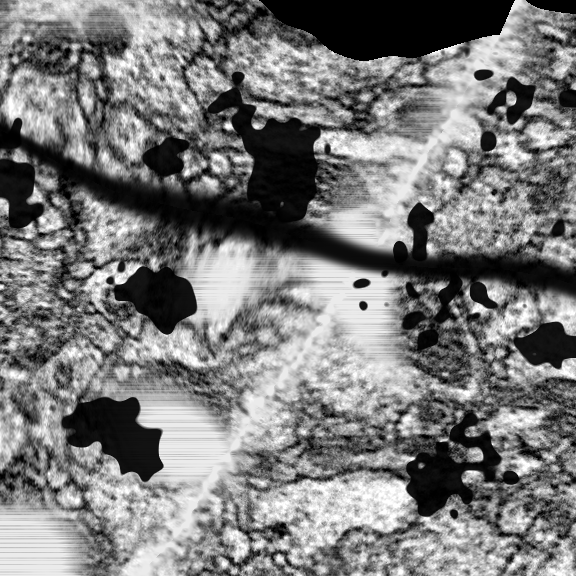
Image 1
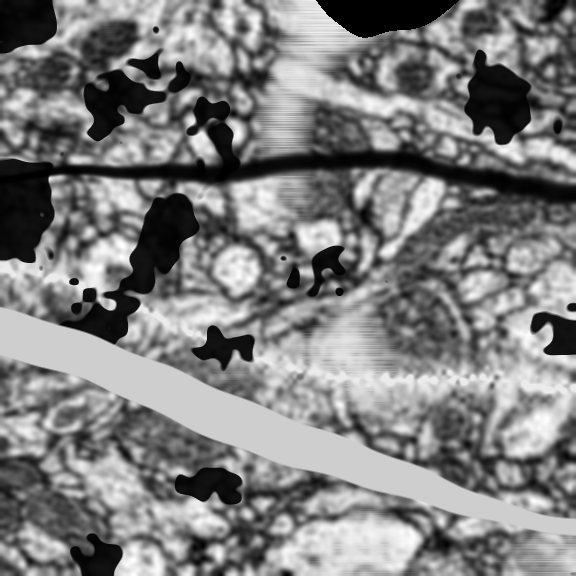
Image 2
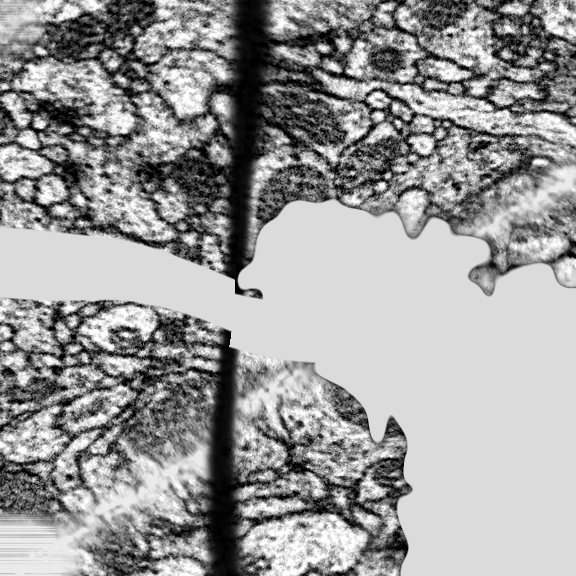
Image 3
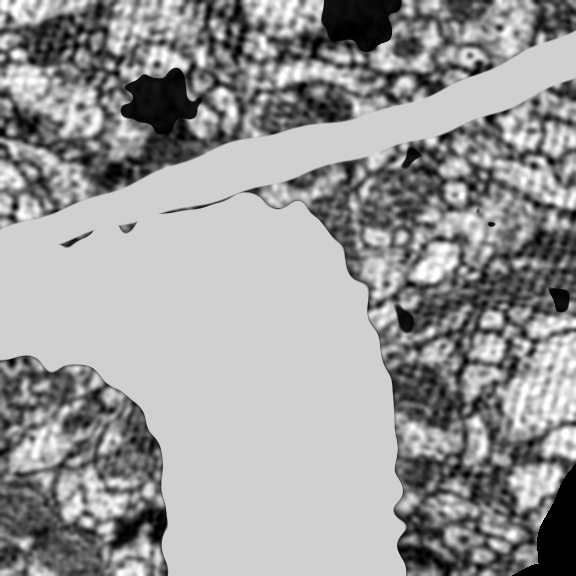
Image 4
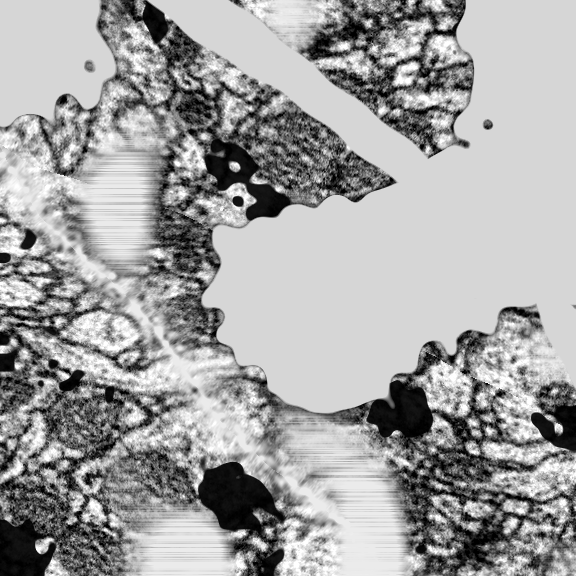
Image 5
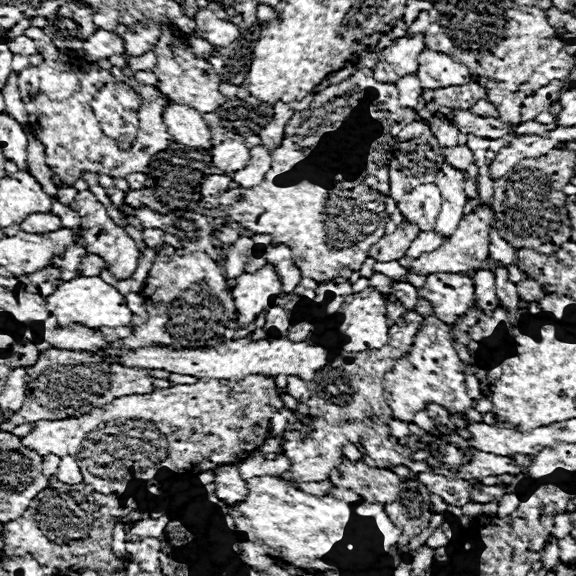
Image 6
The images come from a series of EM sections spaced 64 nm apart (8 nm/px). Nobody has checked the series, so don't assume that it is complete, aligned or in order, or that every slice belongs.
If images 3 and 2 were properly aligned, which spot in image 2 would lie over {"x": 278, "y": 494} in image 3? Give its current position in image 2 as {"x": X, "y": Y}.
{"x": 324, "y": 489}

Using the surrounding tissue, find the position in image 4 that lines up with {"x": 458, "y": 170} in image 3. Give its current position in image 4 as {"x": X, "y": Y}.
{"x": 493, "y": 236}

